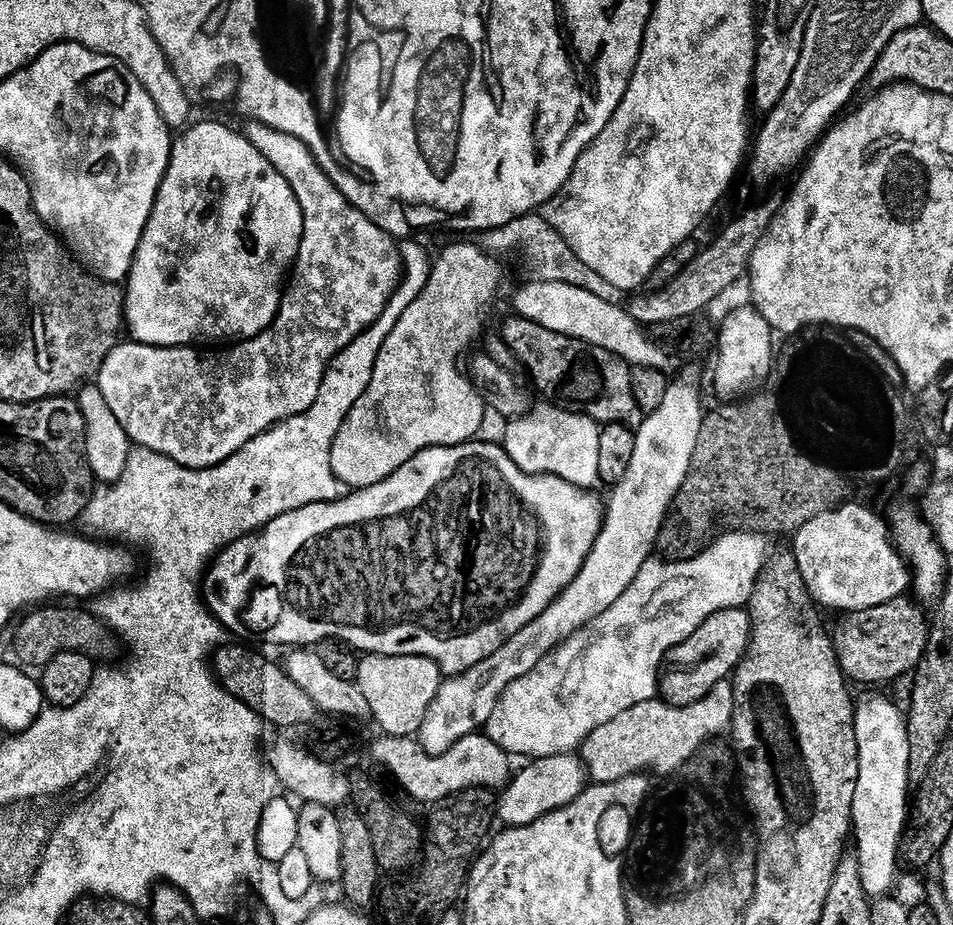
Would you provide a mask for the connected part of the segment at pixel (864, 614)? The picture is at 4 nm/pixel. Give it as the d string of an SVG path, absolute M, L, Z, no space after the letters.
M907 595L894 598L893 601L885 602L873 609L853 612L847 617L848 620L840 628L840 633L835 633L834 647L836 660L840 663L845 677L853 685L856 684L888 684L899 676L915 673L916 667L924 659L924 651L928 649L929 617L924 617L924 612L919 608L921 605L915 599L908 600Z

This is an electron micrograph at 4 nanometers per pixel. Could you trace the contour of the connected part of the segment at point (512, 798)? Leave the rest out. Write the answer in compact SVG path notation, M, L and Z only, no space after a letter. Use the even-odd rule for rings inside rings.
M572 754L552 755L550 758L532 760L519 775L508 782L499 795L496 807L497 819L505 827L517 828L568 805L581 795L584 789L581 761Z

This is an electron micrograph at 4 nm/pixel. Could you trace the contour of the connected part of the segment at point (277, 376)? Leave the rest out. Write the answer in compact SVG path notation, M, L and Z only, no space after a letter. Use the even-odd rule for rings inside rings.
M252 122L247 126L249 127L246 128L248 141L255 146L258 154L262 154L262 158L266 158L276 167L278 174L282 174L282 178L286 178L286 182L290 182L290 190L294 190L294 198L298 198L298 206L302 206L302 218L304 219L304 233L300 237L300 252L296 255L290 279L280 297L280 309L275 322L253 340L241 340L235 346L229 347L232 348L229 352L204 352L201 356L196 346L189 347L187 350L161 350L149 344L120 342L102 362L98 373L98 381L100 380L98 389L106 398L106 403L110 406L110 413L118 418L118 422L121 423L131 443L154 450L187 468L212 468L215 464L221 464L226 458L230 458L238 450L242 450L242 446L246 446L246 442L258 438L258 434L262 434L268 428L273 428L282 420L289 420L292 416L298 416L306 410L310 410L310 406L314 406L314 402L318 398L318 390L322 386L322 378L326 374L329 362L342 349L350 346L350 342L357 340L383 314L384 307L388 304L388 299L392 296L402 276L402 260L398 248L396 252L397 241L387 232L382 231L374 222L370 222L370 218L366 218L366 214L362 214L357 208L352 207L352 203L338 191L331 178L320 169L320 163L313 158L311 150L306 145L284 132L276 132L270 126L259 122Z

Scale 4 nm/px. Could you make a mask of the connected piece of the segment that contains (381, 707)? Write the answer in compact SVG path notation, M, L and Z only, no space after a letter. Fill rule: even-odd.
M368 654L360 660L355 683L362 690L362 694L366 694L371 719L376 719L377 726L381 728L379 731L383 735L415 737L426 718L426 710L430 710L430 704L434 702L439 692L442 673L439 664L425 656L373 656Z

